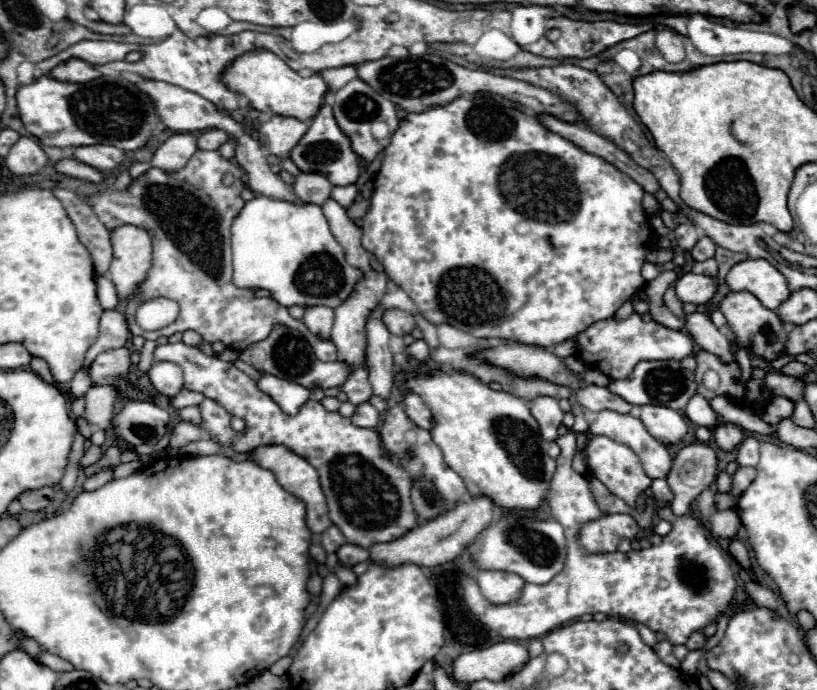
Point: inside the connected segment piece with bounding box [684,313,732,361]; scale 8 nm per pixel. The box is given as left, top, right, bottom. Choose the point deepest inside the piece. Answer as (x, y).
(699, 326)

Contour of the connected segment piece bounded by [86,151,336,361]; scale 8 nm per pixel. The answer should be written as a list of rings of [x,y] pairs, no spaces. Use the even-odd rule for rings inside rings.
[[[196,151],[188,165],[176,173],[164,173],[152,167],[148,173],[134,179],[124,193],[98,193],[86,199],[86,203],[96,209],[96,215],[106,229],[130,223],[148,231],[152,237],[152,267],[142,285],[138,285],[136,293],[128,299],[126,319],[132,335],[156,341],[158,337],[196,331],[208,343],[222,341],[228,349],[244,351],[248,345],[266,339],[272,327],[280,323],[298,329],[320,361],[334,361],[336,345],[332,339],[322,339],[310,333],[304,323],[294,319],[278,301],[256,297],[256,289],[240,289],[232,283],[230,227],[244,207],[244,199],[240,197],[244,183],[240,177],[240,165],[222,159],[218,151]],[[224,173],[234,175],[234,183],[228,187],[222,183]],[[156,297],[174,299],[180,305],[178,319],[158,331],[144,331],[134,321],[136,307],[142,301]]]

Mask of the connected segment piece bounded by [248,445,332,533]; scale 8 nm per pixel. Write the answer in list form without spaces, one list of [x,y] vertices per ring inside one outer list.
[[[260,445],[256,449],[250,451],[250,457],[248,457],[252,463],[256,463],[258,467],[264,467],[268,471],[274,473],[276,481],[292,495],[296,495],[298,499],[302,499],[306,503],[306,523],[310,527],[312,533],[322,533],[326,531],[332,521],[328,517],[328,505],[326,505],[326,497],[324,497],[324,491],[320,487],[320,479],[318,479],[318,471],[306,461],[302,459],[300,455],[296,455],[292,449],[284,447],[284,445]]]

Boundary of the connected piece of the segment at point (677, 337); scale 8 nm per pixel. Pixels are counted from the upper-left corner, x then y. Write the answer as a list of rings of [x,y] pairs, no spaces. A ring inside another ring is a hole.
[[[632,313],[626,319],[604,319],[590,325],[586,331],[574,337],[580,361],[584,365],[596,367],[602,371],[608,379],[626,379],[634,367],[644,361],[656,361],[656,359],[674,359],[680,361],[688,355],[692,355],[692,337],[686,331],[674,331],[668,329],[656,321],[644,321],[640,313]]]

